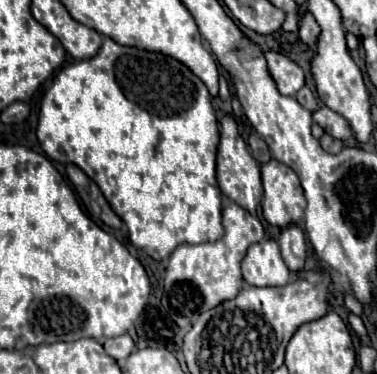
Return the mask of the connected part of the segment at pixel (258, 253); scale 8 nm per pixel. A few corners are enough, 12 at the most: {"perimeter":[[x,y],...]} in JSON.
{"perimeter":[[276,240],[248,248],[242,260],[244,282],[284,286],[290,270]]}

